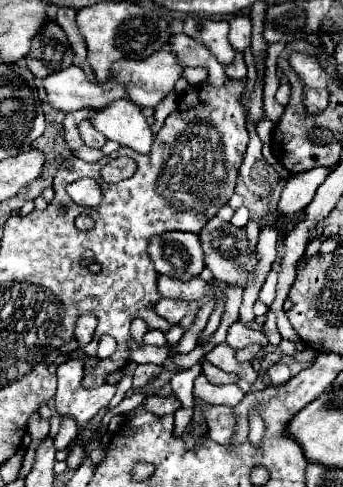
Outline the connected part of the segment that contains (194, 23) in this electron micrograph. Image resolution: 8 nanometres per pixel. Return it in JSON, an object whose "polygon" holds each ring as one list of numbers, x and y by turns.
{"polygon":[[187,16,183,24,185,24,183,32,195,40,201,40,203,46,207,46,223,66,233,62,235,52,227,40,229,24,225,20,207,20,199,16]]}

